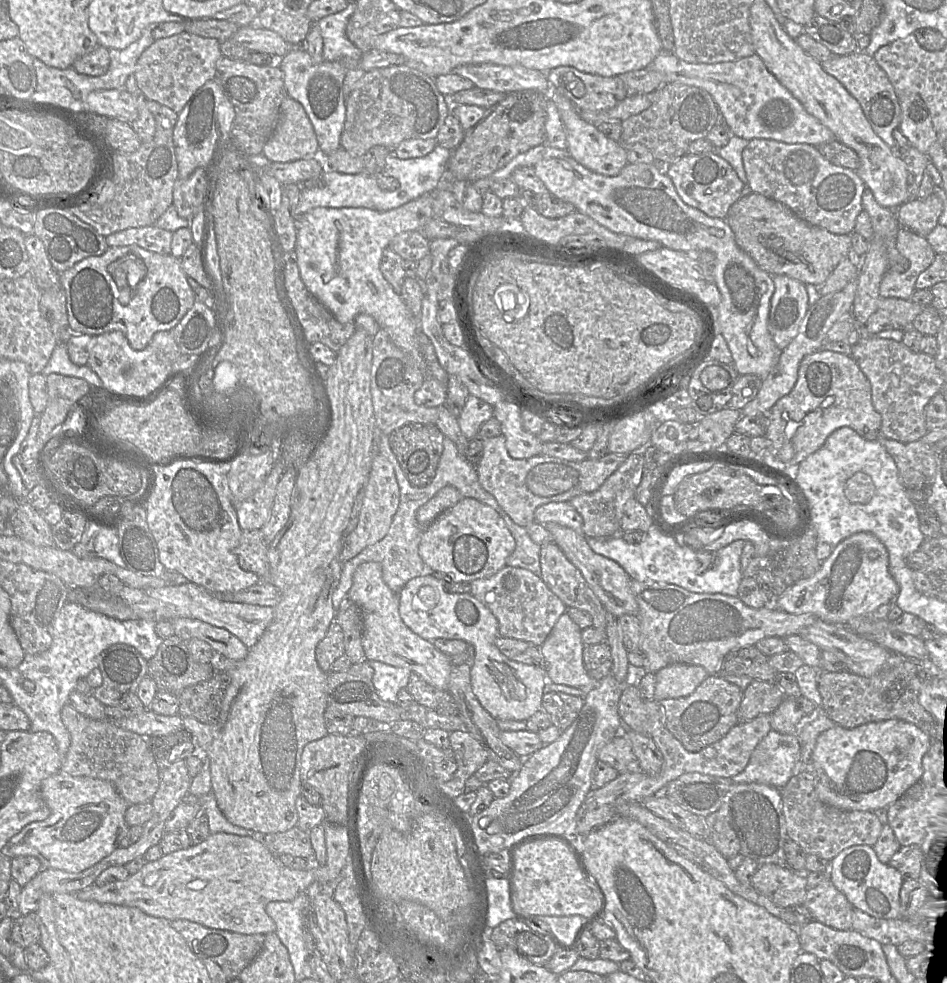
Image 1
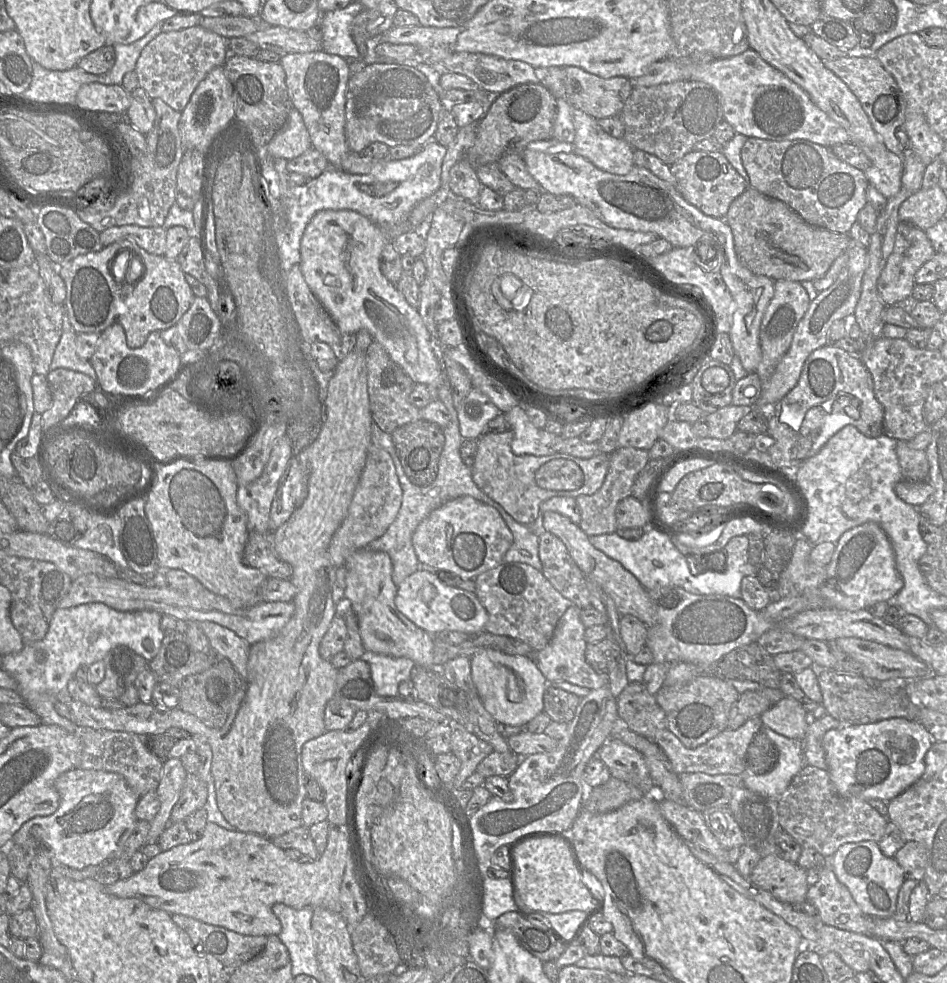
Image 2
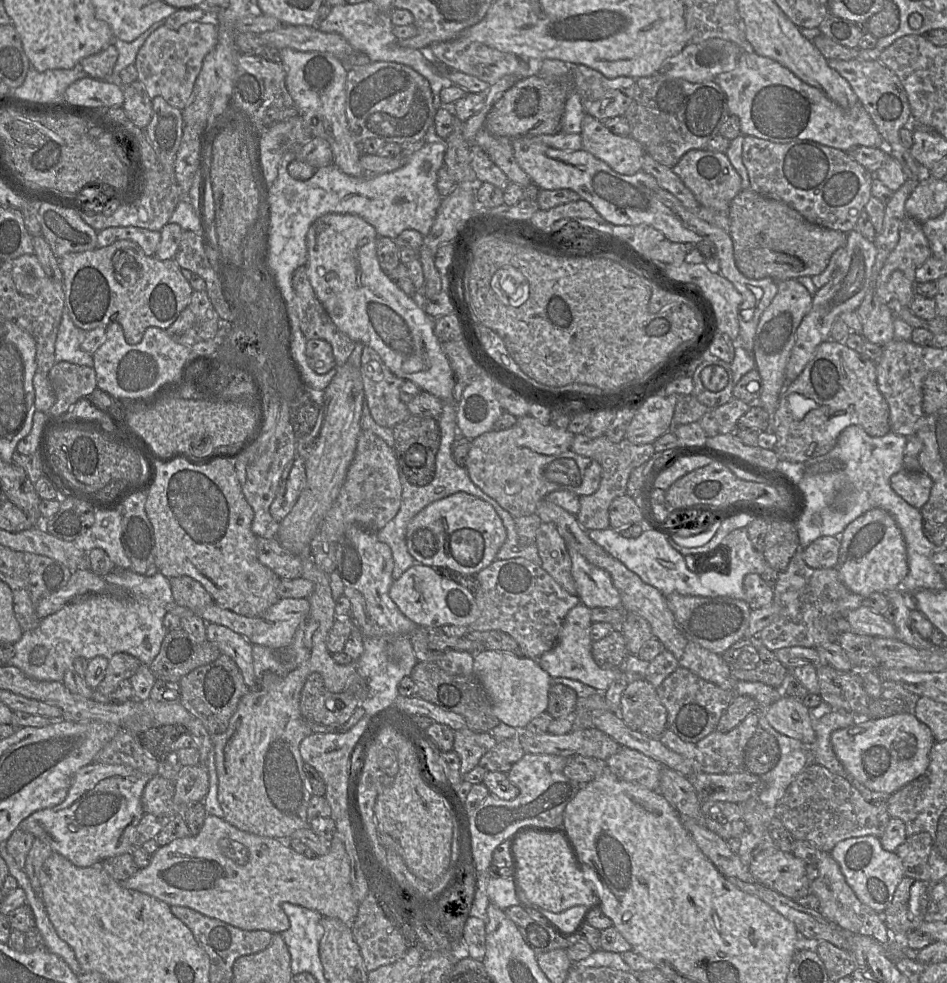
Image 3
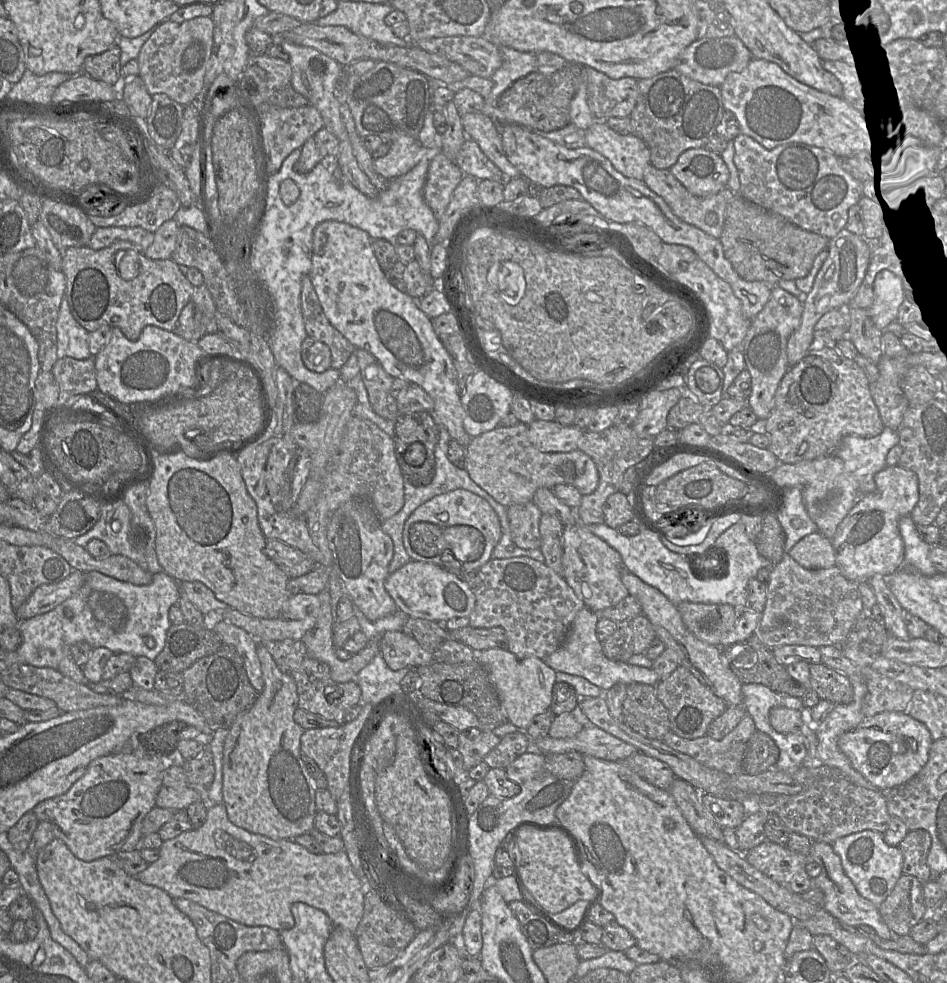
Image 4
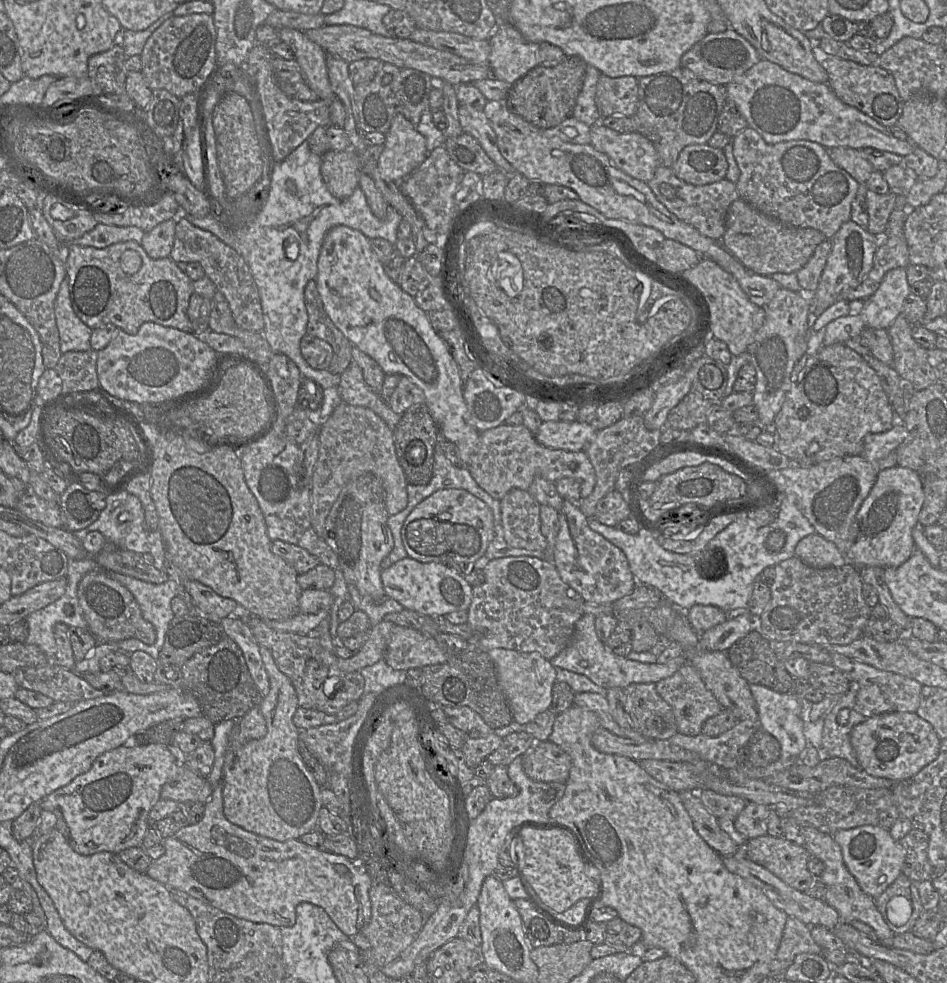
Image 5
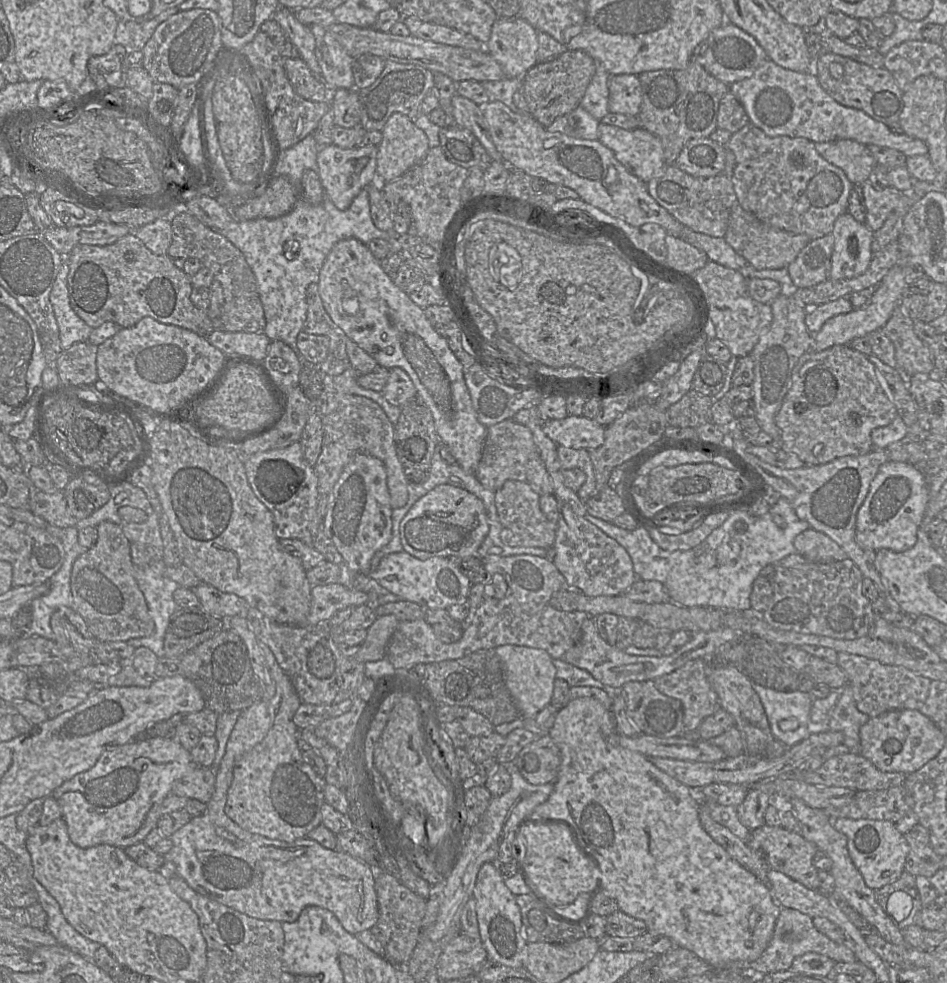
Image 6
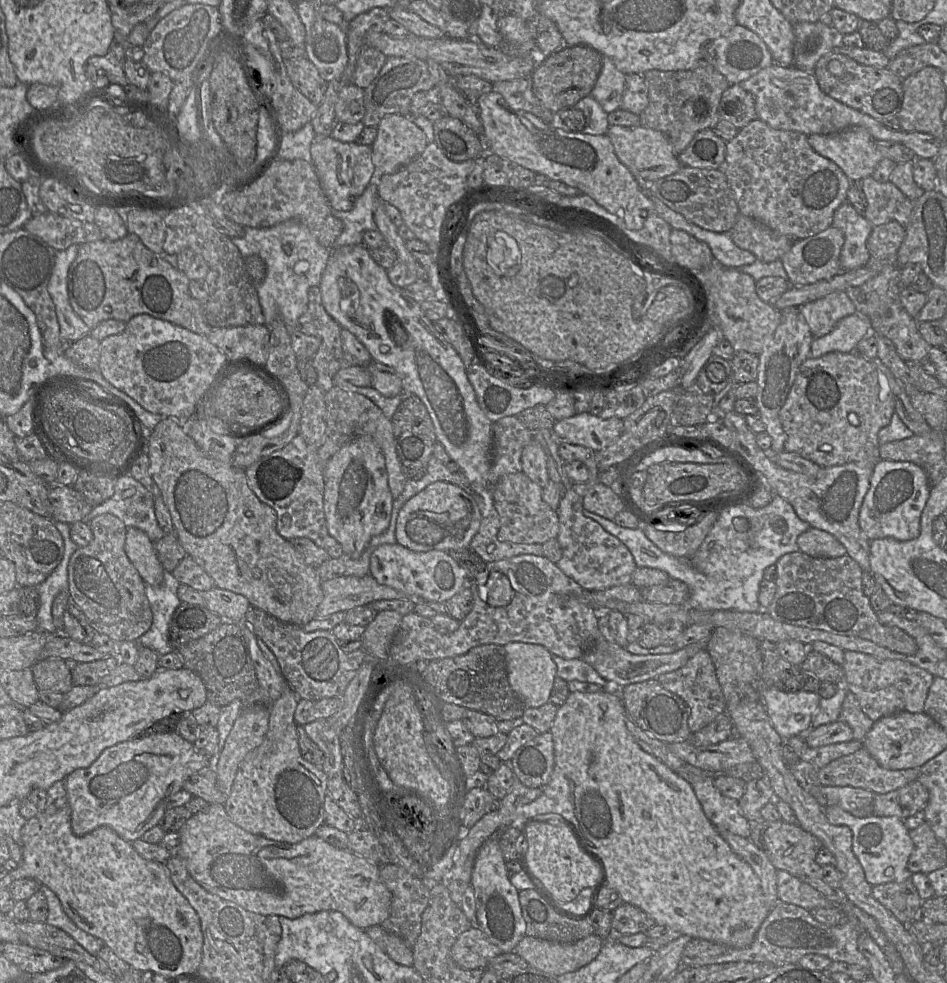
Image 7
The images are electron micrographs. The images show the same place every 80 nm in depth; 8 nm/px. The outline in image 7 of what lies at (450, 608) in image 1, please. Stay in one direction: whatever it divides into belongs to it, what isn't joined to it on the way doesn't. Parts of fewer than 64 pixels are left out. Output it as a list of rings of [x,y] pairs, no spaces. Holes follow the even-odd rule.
[[[398,542],[381,544],[371,554],[370,575],[379,584],[401,591],[416,601],[445,603],[468,583],[468,579],[448,551],[412,551]],[[511,642],[503,646],[506,658],[508,681],[526,708],[537,708],[549,702],[557,674],[552,654],[544,646]]]

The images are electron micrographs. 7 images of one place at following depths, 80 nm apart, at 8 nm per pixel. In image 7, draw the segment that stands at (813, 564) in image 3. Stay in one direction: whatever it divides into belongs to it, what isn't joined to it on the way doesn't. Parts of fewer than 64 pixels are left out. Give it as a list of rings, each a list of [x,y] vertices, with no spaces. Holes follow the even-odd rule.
[[[815,527],[800,534],[797,544],[800,551],[816,558],[836,558],[847,554],[846,548],[832,534]]]

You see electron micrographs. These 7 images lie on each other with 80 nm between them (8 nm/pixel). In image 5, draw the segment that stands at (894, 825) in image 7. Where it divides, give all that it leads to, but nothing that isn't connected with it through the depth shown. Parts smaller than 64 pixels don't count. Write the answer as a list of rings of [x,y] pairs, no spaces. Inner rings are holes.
[[[864,825],[839,830],[833,837],[841,848],[848,871],[856,879],[861,890],[870,897],[876,899],[902,874],[905,850],[899,841],[892,838],[889,830]]]

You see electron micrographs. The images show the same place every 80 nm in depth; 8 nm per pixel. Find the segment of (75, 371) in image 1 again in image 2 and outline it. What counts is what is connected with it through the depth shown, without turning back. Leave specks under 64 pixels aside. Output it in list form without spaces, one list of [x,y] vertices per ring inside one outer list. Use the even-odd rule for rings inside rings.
[[[67,314],[63,319],[62,335],[54,351],[50,364],[50,371],[57,368],[66,368],[84,373],[96,380],[97,375],[89,360],[82,360],[76,353],[77,333],[68,320]]]

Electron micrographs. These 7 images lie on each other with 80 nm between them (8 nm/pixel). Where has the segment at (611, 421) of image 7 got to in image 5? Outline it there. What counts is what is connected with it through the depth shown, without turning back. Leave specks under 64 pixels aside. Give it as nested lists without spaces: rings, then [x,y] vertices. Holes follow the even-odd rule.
[[[543,421],[535,439],[543,446],[566,451],[581,451],[594,439],[596,431],[590,423],[575,421]]]

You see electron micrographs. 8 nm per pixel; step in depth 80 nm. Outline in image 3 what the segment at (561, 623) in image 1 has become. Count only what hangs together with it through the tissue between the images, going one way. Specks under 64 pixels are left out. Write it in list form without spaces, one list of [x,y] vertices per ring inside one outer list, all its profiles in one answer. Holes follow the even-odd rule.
[[[583,603],[573,607],[562,623],[554,647],[544,653],[537,662],[551,678],[576,680],[596,689],[598,692],[605,692],[615,679],[625,676],[625,673],[622,668],[602,669],[595,663],[591,652],[593,641],[590,637],[590,628],[592,624],[591,609]]]

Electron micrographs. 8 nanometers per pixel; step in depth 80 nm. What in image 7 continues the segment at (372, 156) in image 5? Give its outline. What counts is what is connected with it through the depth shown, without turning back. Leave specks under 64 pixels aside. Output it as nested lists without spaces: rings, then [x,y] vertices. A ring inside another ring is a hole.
[[[316,134],[311,143],[310,153],[320,186],[332,209],[335,210],[352,210],[356,199],[369,183],[376,182],[378,175],[384,175],[378,174],[372,161],[372,147],[369,145],[345,143],[331,136]]]

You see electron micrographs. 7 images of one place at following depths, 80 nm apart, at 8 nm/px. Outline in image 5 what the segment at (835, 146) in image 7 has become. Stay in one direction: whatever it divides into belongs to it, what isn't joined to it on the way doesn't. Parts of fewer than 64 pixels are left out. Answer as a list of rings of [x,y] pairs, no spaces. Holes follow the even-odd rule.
[[[849,147],[826,148],[833,163],[846,171],[859,185],[866,185],[875,171],[861,150]]]

